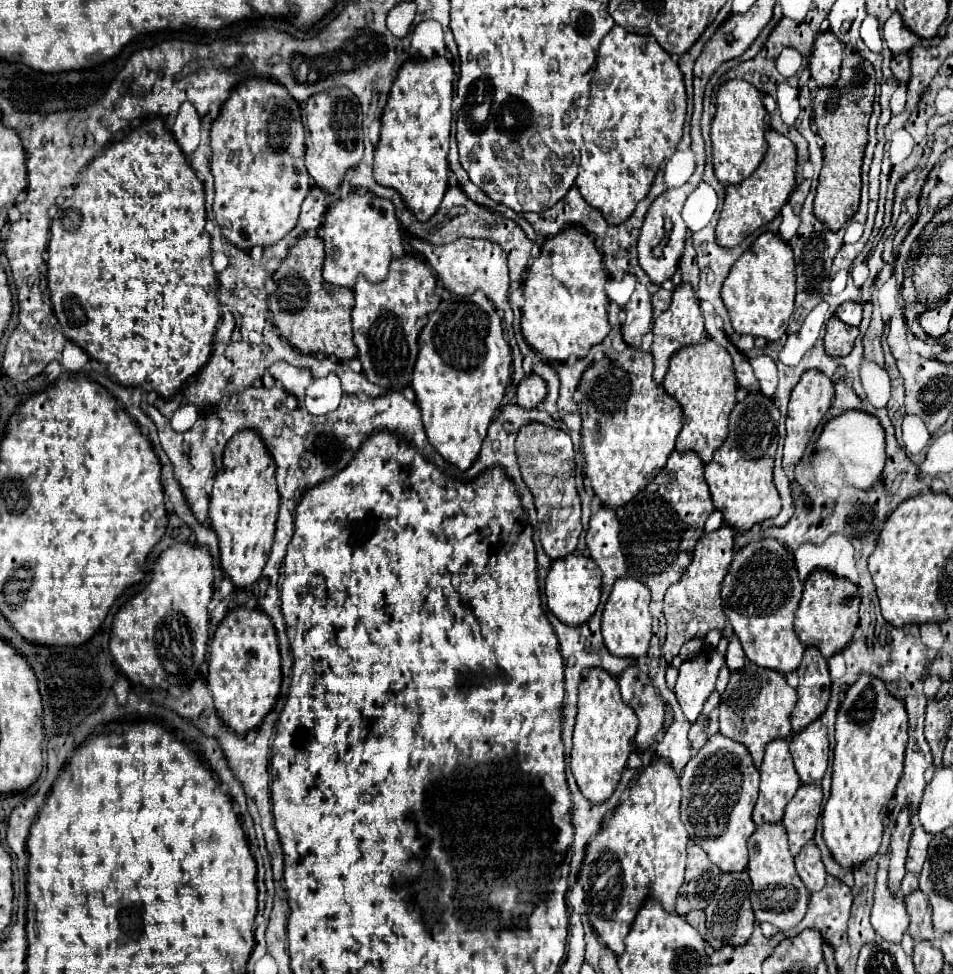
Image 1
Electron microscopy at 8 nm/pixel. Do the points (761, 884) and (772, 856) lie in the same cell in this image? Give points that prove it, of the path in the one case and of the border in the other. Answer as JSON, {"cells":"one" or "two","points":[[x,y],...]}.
{"cells":"one","points":[[770,875]]}

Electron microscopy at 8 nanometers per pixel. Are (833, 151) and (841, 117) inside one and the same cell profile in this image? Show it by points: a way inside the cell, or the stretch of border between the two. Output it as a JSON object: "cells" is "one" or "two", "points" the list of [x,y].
{"cells":"one","points":[[841,148]]}

